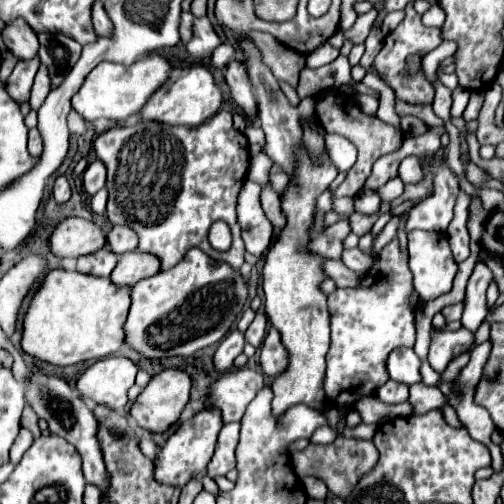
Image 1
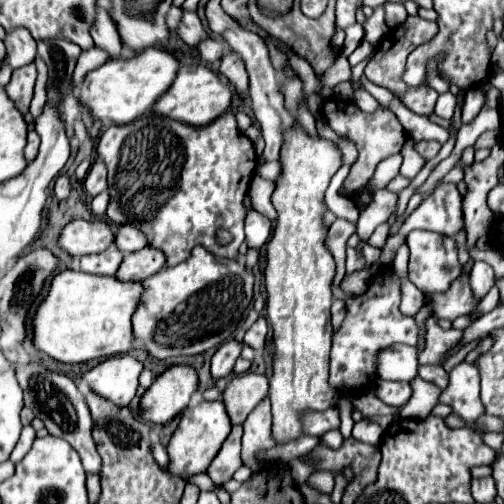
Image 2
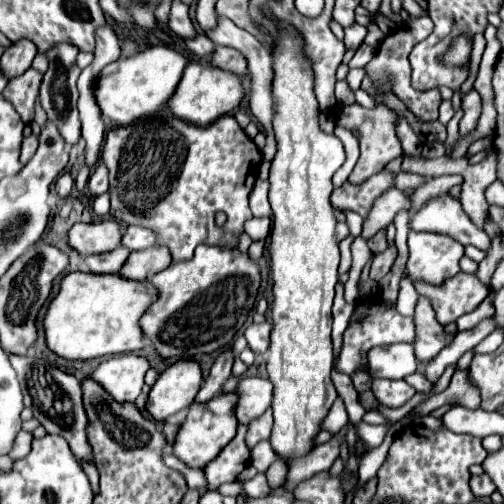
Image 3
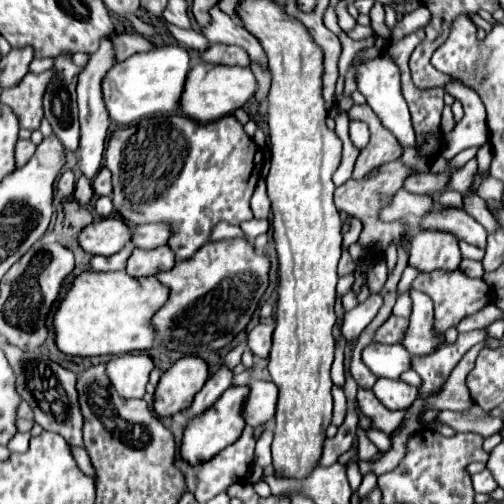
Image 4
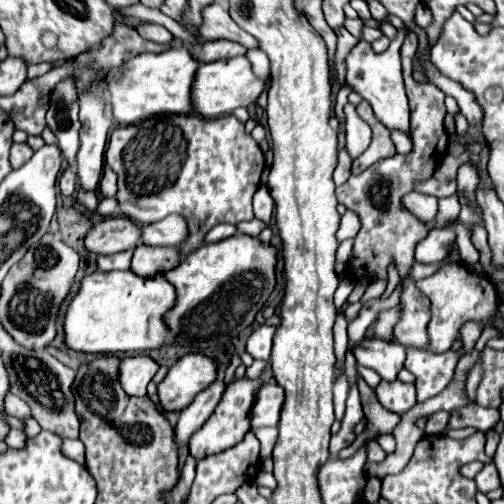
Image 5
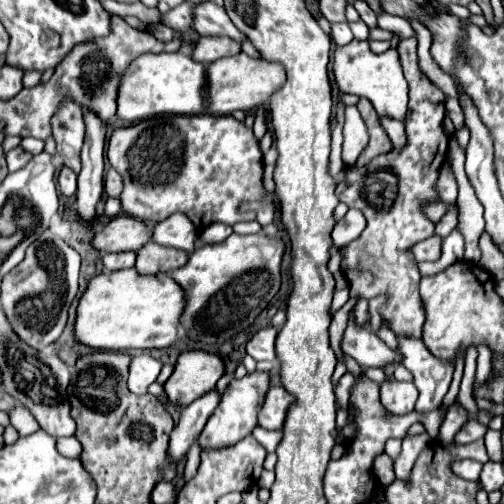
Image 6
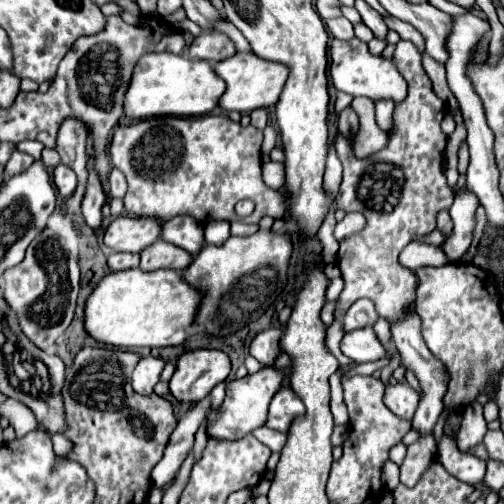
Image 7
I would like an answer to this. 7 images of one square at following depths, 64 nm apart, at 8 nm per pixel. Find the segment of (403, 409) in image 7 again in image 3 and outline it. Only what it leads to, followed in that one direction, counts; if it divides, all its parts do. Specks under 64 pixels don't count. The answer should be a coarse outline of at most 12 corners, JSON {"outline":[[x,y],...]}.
{"outline":[[374,380],[372,392],[388,408],[416,394],[404,380]]}

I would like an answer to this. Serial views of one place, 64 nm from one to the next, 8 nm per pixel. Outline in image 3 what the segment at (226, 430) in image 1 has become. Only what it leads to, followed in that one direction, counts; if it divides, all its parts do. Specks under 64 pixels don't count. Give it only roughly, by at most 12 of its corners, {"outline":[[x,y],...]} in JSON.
{"outline":[[240,426],[234,440],[206,464],[208,488],[218,490],[248,466],[248,426]]}

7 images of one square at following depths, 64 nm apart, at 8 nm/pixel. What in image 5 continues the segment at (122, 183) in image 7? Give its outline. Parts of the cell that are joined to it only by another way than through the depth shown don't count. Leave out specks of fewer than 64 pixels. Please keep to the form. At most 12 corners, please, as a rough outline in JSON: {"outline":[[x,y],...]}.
{"outline":[[104,168],[100,180],[102,196],[116,196],[118,176]]}

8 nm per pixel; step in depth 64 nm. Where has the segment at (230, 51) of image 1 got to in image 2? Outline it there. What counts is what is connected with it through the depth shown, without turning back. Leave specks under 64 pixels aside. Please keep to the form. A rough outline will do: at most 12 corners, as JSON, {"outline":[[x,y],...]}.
{"outline":[[214,38],[200,40],[196,50],[206,62],[224,54],[222,42]]}

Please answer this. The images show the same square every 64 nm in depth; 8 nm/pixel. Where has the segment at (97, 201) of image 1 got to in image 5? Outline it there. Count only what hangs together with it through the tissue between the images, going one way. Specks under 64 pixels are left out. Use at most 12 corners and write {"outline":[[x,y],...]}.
{"outline":[[102,198],[98,212],[102,216],[114,216],[118,210],[116,198]]}

